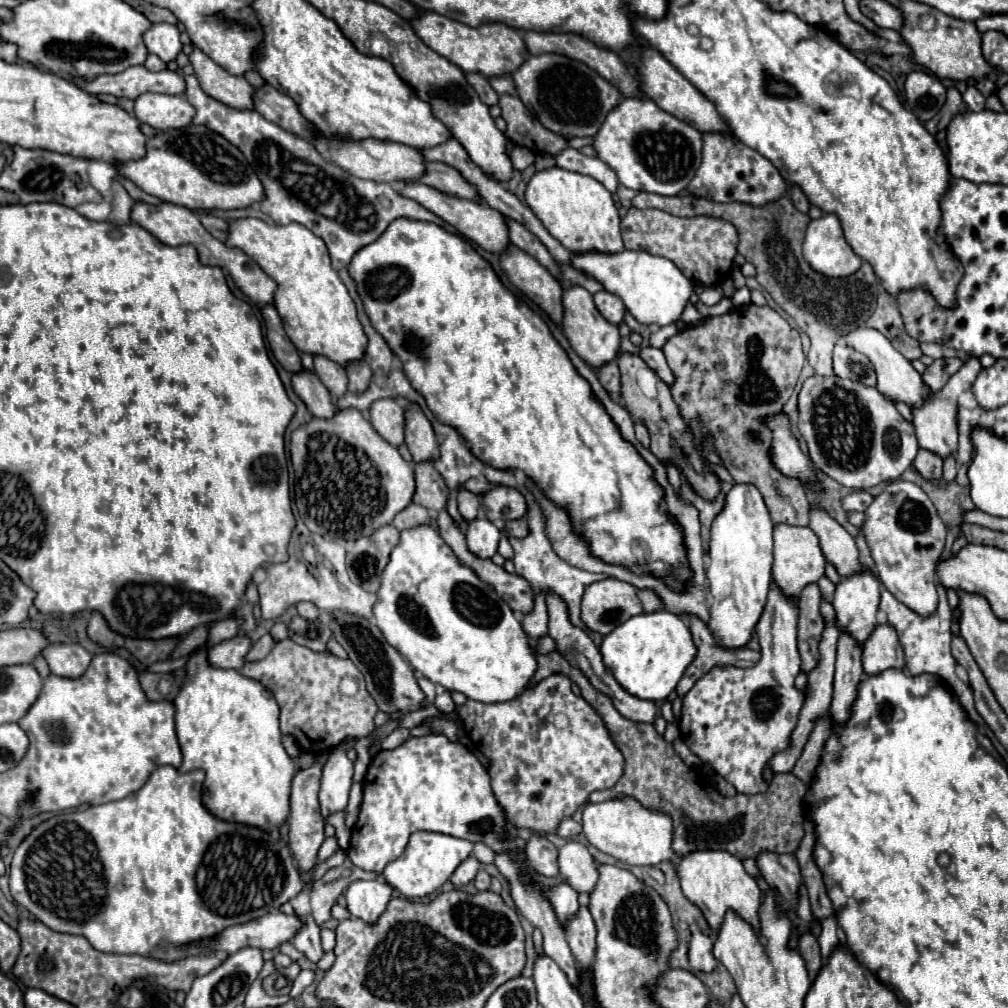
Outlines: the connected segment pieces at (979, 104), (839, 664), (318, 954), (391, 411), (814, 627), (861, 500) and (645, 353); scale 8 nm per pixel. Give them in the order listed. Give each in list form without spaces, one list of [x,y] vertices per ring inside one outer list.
[[[968,87],[964,93],[962,93],[962,99],[964,99],[964,103],[966,103],[966,107],[970,109],[970,111],[982,111],[984,109],[984,95],[976,89],[976,87]]]
[[[842,631],[838,639],[838,653],[836,653],[834,699],[830,707],[830,715],[834,717],[834,721],[844,723],[848,719],[852,701],[856,699],[856,679],[862,677],[864,677],[862,647],[852,635]]]
[[[300,917],[302,921],[302,929],[298,931],[298,935],[292,939],[294,947],[298,951],[302,951],[312,963],[318,963],[324,955],[322,945],[320,945],[320,927],[316,925],[314,919],[310,917]]]
[[[378,399],[370,405],[370,423],[382,439],[398,447],[404,443],[404,407],[394,399]]]
[[[816,583],[806,585],[800,593],[800,619],[798,619],[798,651],[802,669],[810,673],[818,661],[818,641],[824,623],[820,617],[820,589]]]
[[[854,491],[846,497],[842,497],[844,511],[864,511],[870,503],[872,503],[872,495],[866,491]]]
[[[640,347],[640,357],[646,361],[646,365],[664,381],[664,383],[672,383],[674,375],[666,363],[666,357],[662,353],[662,349],[654,349],[654,347]]]

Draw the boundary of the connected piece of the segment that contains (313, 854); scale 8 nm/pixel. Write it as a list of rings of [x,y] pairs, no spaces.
[[[328,753],[316,755],[316,763],[306,769],[306,771],[298,771],[292,779],[292,797],[290,797],[290,817],[288,817],[288,825],[290,825],[290,849],[292,855],[300,867],[302,873],[308,873],[314,869],[314,865],[318,863],[318,849],[325,840],[324,835],[324,817],[320,815],[320,805],[318,805],[318,789],[320,789],[320,777],[322,777],[322,765],[326,763]]]

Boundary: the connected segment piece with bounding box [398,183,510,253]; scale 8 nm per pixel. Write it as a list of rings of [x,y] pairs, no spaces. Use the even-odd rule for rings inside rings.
[[[404,183],[400,189],[398,189],[400,195],[404,197],[412,197],[412,201],[424,205],[428,211],[436,213],[440,219],[444,219],[446,223],[450,223],[452,227],[456,227],[466,239],[474,241],[476,245],[480,245],[482,249],[486,251],[492,251],[492,253],[502,253],[506,249],[506,245],[510,243],[508,241],[508,227],[504,223],[504,217],[500,211],[488,207],[488,205],[478,205],[474,201],[468,201],[468,199],[460,199],[460,197],[452,197],[452,195],[446,195],[438,189],[432,189],[424,183]]]

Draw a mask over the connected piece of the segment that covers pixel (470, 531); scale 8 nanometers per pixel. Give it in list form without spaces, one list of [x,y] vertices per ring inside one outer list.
[[[476,519],[468,523],[466,543],[474,555],[490,559],[498,549],[498,539],[500,539],[498,527],[494,527],[488,519]]]

